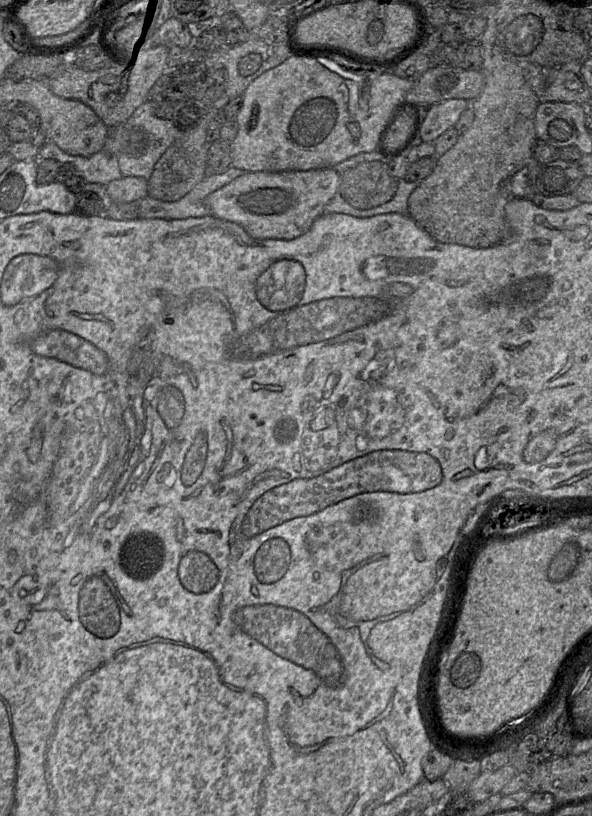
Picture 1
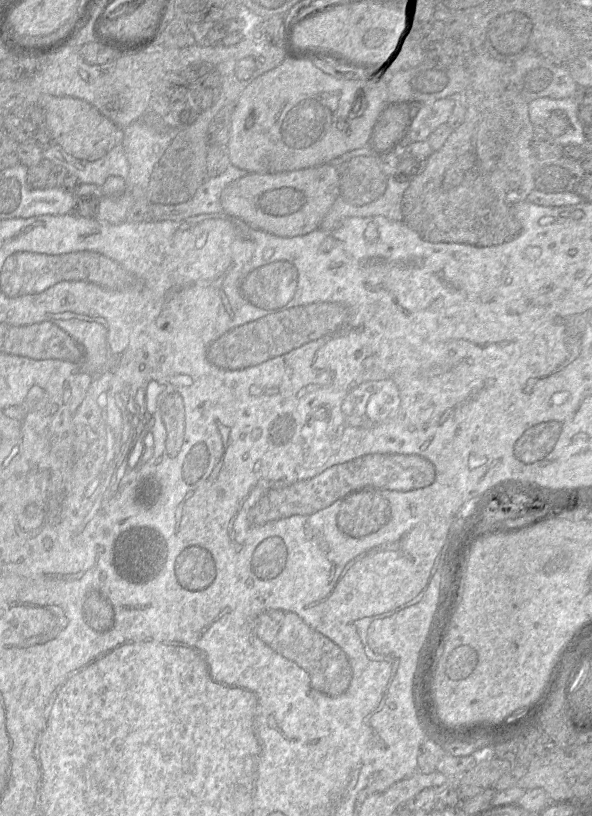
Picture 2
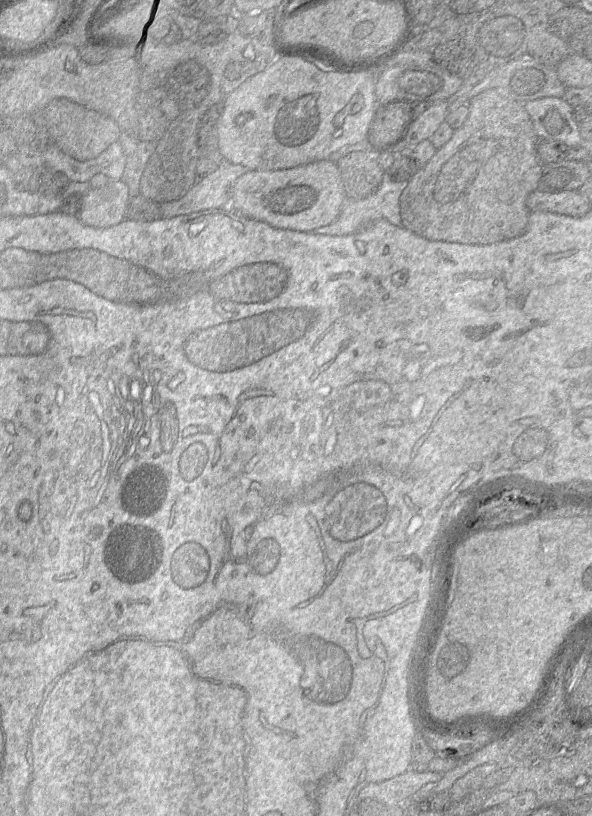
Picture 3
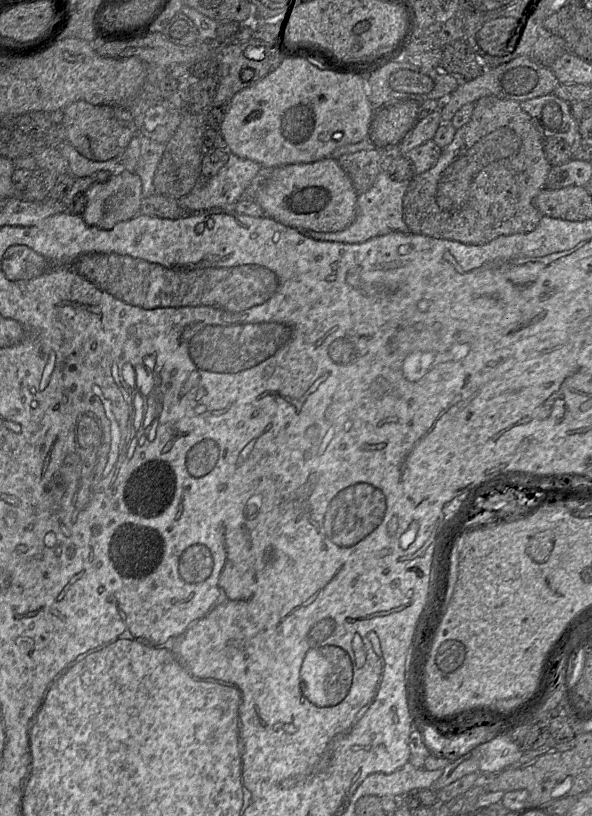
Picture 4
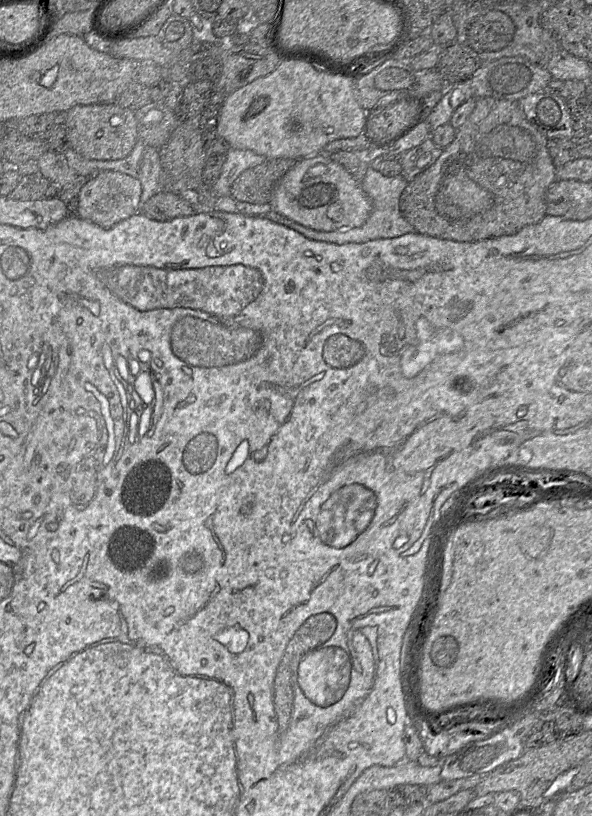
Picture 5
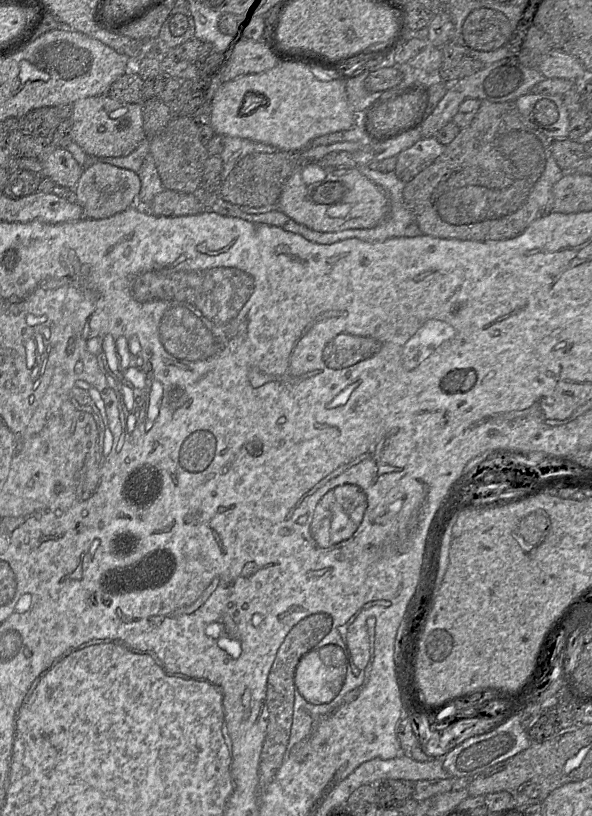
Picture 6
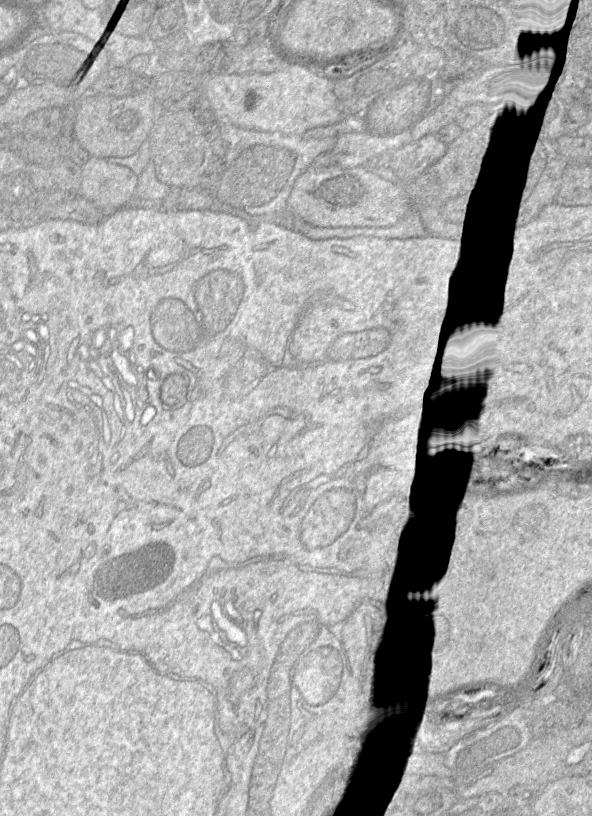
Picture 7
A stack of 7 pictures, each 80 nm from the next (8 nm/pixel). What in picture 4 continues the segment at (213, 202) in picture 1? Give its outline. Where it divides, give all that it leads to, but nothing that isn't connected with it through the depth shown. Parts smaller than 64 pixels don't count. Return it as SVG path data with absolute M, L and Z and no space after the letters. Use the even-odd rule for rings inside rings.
M324 158L311 163L294 164L273 169L271 176L261 185L255 202L266 216L291 228L307 229L316 232L338 232L350 225L356 217L358 193L350 178L339 166L337 159Z

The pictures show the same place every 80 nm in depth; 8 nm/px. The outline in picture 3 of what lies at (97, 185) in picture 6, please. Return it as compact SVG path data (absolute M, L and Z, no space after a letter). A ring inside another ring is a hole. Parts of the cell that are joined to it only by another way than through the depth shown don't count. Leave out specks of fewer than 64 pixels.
M122 180L111 181L103 188L92 189L85 196L85 211L78 216L85 224L107 229L124 222L134 196Z

